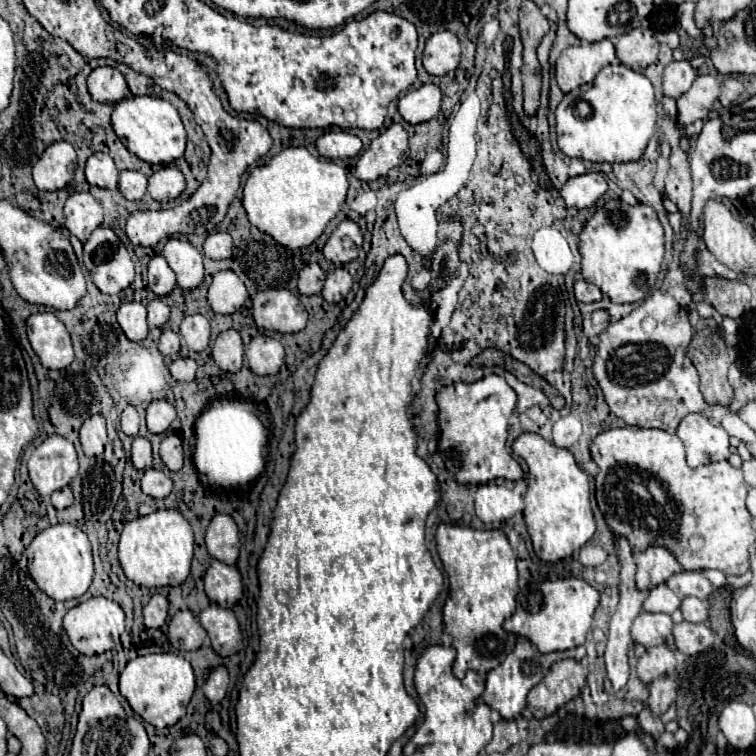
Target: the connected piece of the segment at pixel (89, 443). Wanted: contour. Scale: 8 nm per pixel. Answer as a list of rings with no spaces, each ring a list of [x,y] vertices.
[[[92,415],[80,429],[80,443],[86,455],[102,455],[106,445],[106,421],[102,415]]]

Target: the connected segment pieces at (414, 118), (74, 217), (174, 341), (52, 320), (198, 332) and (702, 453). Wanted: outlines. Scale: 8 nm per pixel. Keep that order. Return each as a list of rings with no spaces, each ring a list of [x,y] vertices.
[[[428,83],[402,95],[398,101],[398,111],[404,117],[404,121],[408,121],[410,125],[418,125],[438,115],[440,101],[442,101],[440,87]]]
[[[72,193],[64,205],[66,229],[80,241],[86,241],[90,233],[102,223],[102,207],[90,193]]]
[[[164,329],[162,337],[160,337],[160,343],[158,343],[158,349],[160,349],[162,355],[168,355],[168,357],[178,355],[178,351],[180,351],[180,335],[170,331],[170,329]]]
[[[36,313],[26,319],[28,339],[46,369],[64,369],[74,361],[70,335],[54,313]]]
[[[190,315],[180,325],[180,335],[190,351],[204,351],[210,343],[210,323],[204,315]]]
[[[702,413],[686,415],[676,433],[686,447],[686,459],[692,469],[730,457],[728,433],[712,425]]]

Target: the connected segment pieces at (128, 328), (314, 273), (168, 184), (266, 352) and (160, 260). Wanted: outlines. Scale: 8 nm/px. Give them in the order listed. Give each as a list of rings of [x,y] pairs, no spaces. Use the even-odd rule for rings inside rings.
[[[130,301],[130,303],[120,305],[118,323],[130,341],[142,341],[148,335],[146,307],[142,303]]]
[[[310,263],[300,271],[300,279],[298,279],[298,291],[300,295],[318,295],[322,291],[326,273],[320,269],[318,263]]]
[[[162,167],[148,179],[148,193],[154,201],[166,203],[184,191],[184,175],[180,175],[178,167]]]
[[[256,337],[246,349],[248,367],[256,375],[276,375],[284,365],[284,347],[272,337]]]
[[[156,255],[150,263],[148,263],[148,289],[158,295],[170,295],[172,289],[176,287],[176,275],[170,269],[170,265],[166,263],[166,259],[162,255]]]

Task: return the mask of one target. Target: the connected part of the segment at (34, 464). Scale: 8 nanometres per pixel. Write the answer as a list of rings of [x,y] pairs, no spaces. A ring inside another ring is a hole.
[[[50,435],[32,451],[28,459],[30,481],[42,497],[50,497],[54,491],[66,487],[76,477],[76,471],[76,449],[60,435]]]

